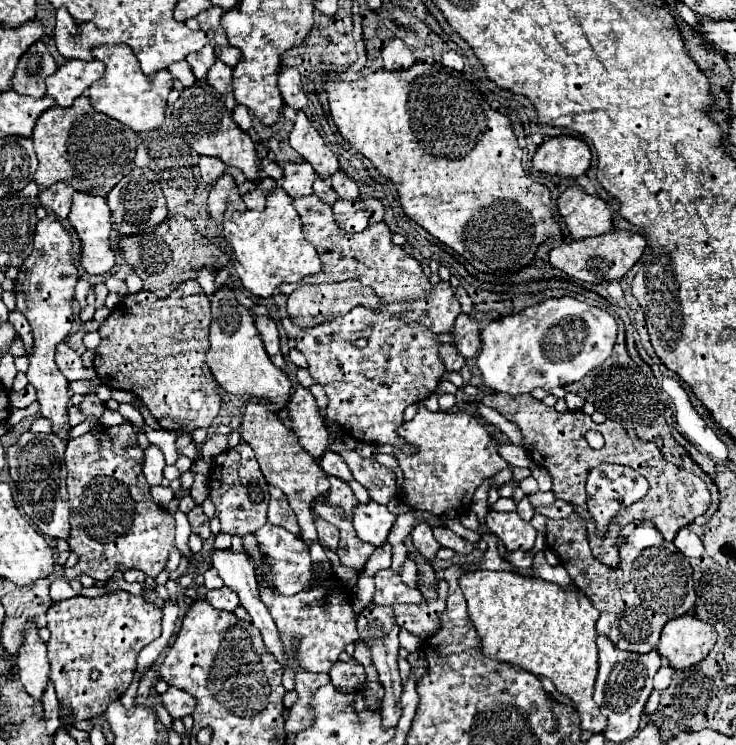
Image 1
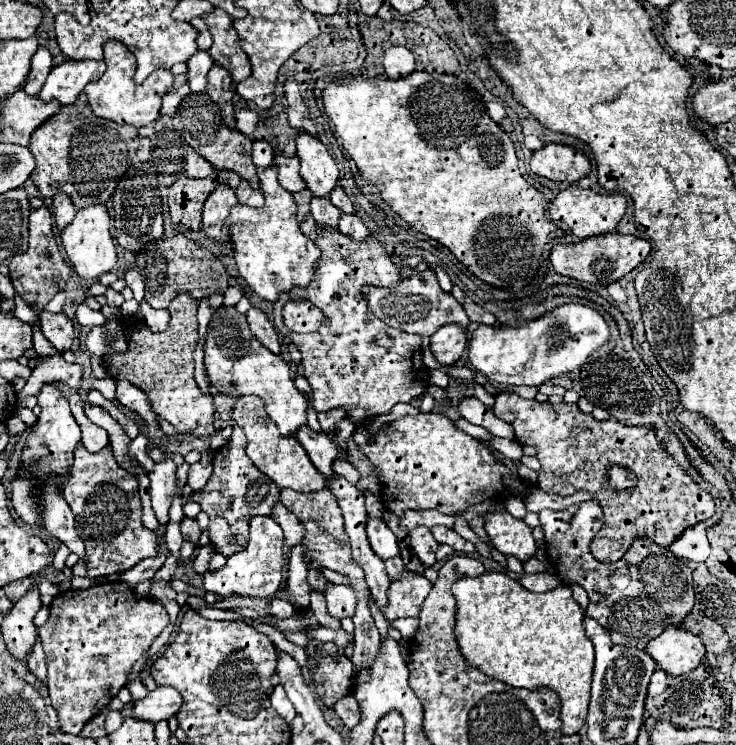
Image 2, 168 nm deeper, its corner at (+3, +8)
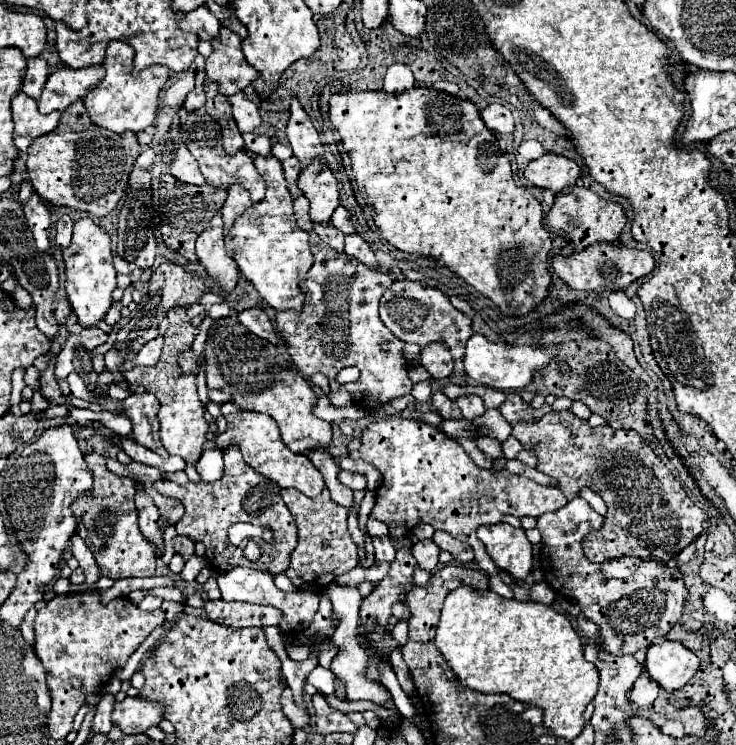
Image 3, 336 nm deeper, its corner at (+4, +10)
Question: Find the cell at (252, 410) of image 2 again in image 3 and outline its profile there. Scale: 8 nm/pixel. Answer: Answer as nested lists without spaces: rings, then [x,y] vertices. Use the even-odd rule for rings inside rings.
[[[231,402],[221,406],[221,414],[227,420],[227,430],[225,430],[225,434],[221,434],[217,438],[219,450],[227,450],[229,446],[239,446],[243,460],[253,470],[257,470],[259,474],[273,480],[279,488],[295,488],[309,498],[315,498],[317,494],[321,494],[321,490],[325,488],[323,476],[319,474],[319,470],[315,470],[315,466],[311,464],[311,460],[305,454],[295,454],[281,442],[277,424],[271,416],[257,414],[257,412],[243,412],[237,406],[233,406]]]

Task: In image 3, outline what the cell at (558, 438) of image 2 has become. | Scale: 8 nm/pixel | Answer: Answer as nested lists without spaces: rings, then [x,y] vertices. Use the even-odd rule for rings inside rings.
[[[515,392],[507,394],[507,400],[499,410],[503,418],[513,426],[513,436],[523,444],[523,448],[535,452],[537,470],[553,476],[559,482],[559,490],[567,498],[579,496],[581,488],[591,488],[605,500],[607,514],[603,520],[603,528],[593,530],[591,534],[587,534],[587,540],[583,540],[583,552],[591,562],[607,562],[621,556],[635,556],[643,560],[653,558],[659,562],[669,562],[709,528],[709,516],[687,498],[679,480],[671,474],[671,470],[657,458],[657,454],[637,432],[613,430],[607,424],[591,428],[585,420],[579,420],[569,410],[549,412],[539,422],[535,422],[533,408],[527,402],[523,402],[523,398]],[[613,460],[615,460],[615,472],[607,474],[605,468],[609,468]]]

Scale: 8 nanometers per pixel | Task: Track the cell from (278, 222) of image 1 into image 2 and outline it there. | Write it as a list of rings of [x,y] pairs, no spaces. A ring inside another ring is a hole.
[[[260,168],[258,178],[262,182],[262,194],[266,198],[266,204],[262,208],[236,204],[232,206],[226,224],[234,246],[238,274],[260,298],[276,302],[280,292],[286,292],[292,286],[304,288],[310,284],[312,272],[320,258],[320,250],[308,236],[302,234],[296,220],[296,202],[292,194],[278,184],[278,168]]]

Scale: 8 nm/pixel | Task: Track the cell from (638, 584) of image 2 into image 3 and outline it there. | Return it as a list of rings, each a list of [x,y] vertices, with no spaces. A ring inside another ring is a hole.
[[[583,498],[571,500],[563,510],[543,514],[537,520],[541,532],[543,580],[557,594],[577,602],[581,614],[599,626],[599,644],[605,652],[615,656],[635,654],[667,636],[673,624],[681,618],[687,588],[677,568],[669,568],[657,560],[625,556],[603,564],[589,562],[583,554],[581,540],[601,524],[603,516]]]

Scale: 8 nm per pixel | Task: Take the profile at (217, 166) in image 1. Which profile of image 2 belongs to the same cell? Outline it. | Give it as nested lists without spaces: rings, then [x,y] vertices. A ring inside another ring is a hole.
[[[188,152],[186,156],[186,174],[190,178],[206,178],[212,174],[212,164],[208,164],[208,160],[204,160],[198,152]]]

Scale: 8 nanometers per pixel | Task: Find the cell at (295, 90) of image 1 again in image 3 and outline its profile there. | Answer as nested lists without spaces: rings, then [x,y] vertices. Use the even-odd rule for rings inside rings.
[[[291,98],[289,112],[291,116],[287,124],[287,138],[293,148],[293,154],[301,162],[301,168],[307,168],[313,160],[319,160],[323,166],[323,146],[319,142],[319,134],[297,98]]]

